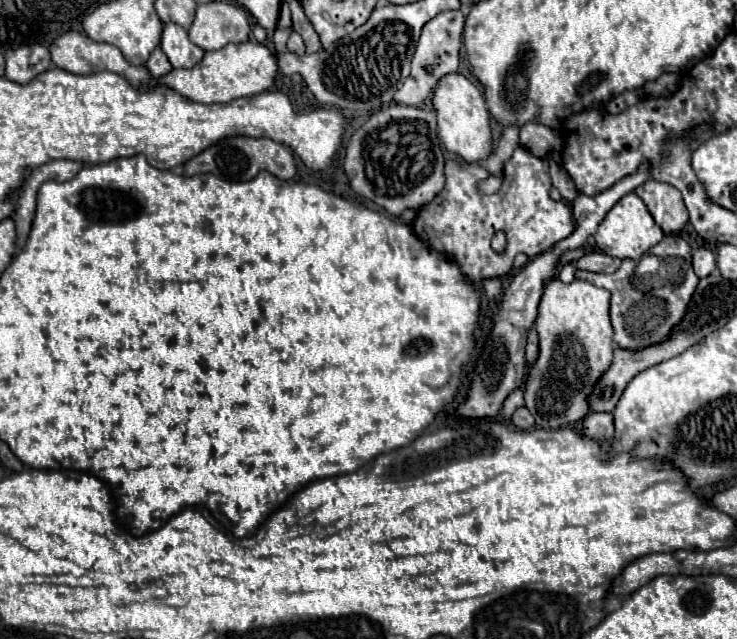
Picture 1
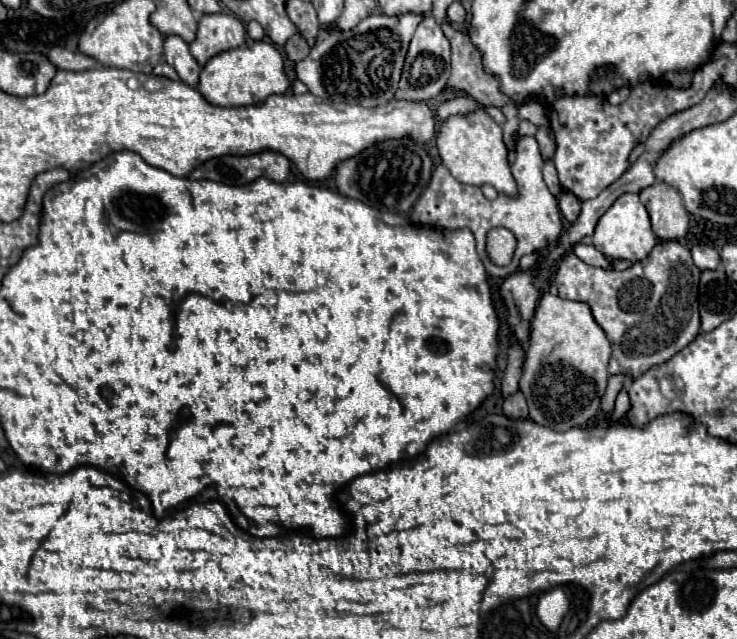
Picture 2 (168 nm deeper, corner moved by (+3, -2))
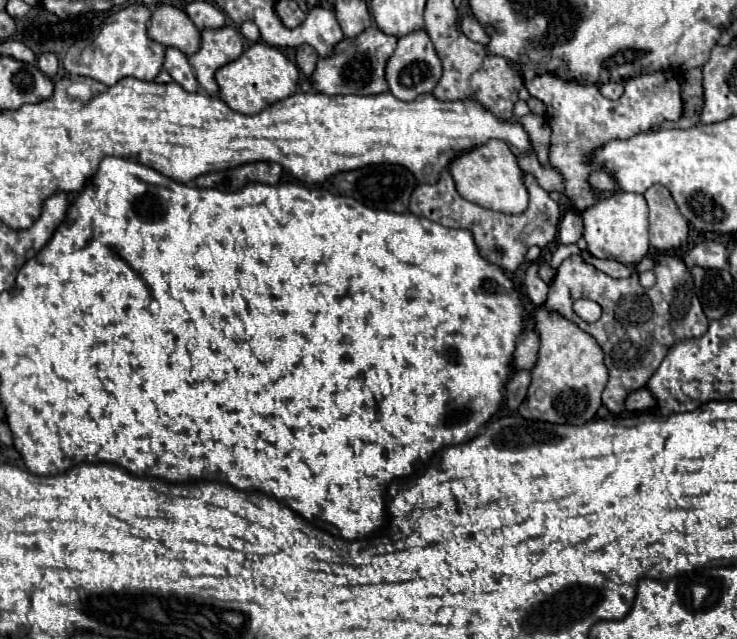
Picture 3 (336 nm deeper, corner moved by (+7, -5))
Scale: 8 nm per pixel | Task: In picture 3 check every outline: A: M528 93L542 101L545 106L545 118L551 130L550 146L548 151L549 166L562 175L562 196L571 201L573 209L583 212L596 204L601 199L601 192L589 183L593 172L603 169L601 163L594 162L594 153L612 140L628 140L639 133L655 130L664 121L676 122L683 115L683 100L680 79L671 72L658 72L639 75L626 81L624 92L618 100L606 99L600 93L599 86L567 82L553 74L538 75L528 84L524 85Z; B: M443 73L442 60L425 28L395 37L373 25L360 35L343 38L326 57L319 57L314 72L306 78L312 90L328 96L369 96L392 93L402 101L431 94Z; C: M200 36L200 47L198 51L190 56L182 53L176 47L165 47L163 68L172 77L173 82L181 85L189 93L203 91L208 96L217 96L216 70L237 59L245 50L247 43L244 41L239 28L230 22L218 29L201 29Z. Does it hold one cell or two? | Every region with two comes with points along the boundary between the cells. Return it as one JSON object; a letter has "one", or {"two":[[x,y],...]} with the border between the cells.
{"A":"one","B":{"two":[[399,38],[395,49],[385,65],[385,79],[389,91]]},"C":{"two":[[188,56],[187,61],[200,90]]}}

